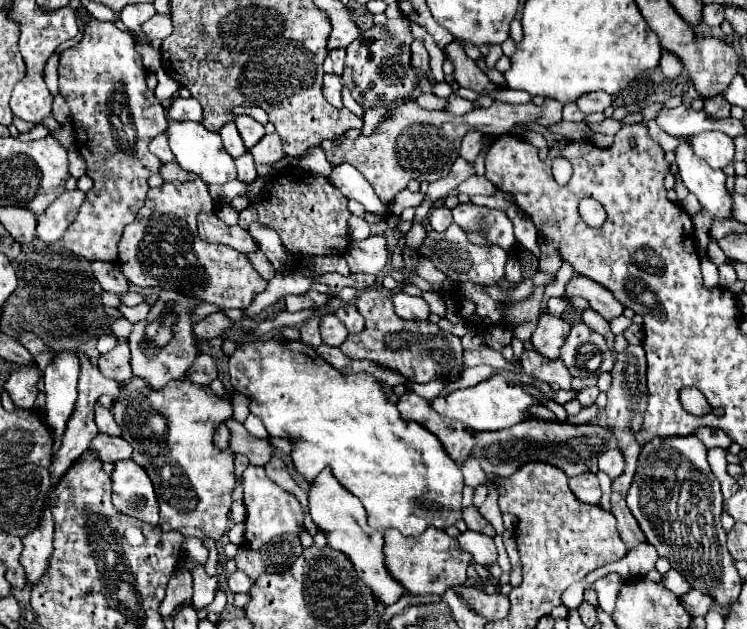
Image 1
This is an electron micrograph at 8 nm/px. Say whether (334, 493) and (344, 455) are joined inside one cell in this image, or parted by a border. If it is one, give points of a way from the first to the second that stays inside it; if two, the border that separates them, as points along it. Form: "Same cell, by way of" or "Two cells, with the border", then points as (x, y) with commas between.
Two cells, with the border (310, 483), (314, 481), (314, 478), (324, 468), (330, 467), (332, 474), (338, 479), (338, 482), (348, 492), (359, 498), (361, 502)

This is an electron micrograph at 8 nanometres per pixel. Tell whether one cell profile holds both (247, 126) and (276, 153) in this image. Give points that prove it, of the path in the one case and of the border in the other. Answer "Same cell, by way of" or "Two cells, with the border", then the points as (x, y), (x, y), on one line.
Two cells, with the border (249, 150), (250, 148), (252, 148), (252, 146), (255, 146), (266, 134)

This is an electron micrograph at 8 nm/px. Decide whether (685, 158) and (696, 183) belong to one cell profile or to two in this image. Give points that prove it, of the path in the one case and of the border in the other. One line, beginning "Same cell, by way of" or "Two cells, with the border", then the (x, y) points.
Same cell, by way of (694, 171)

